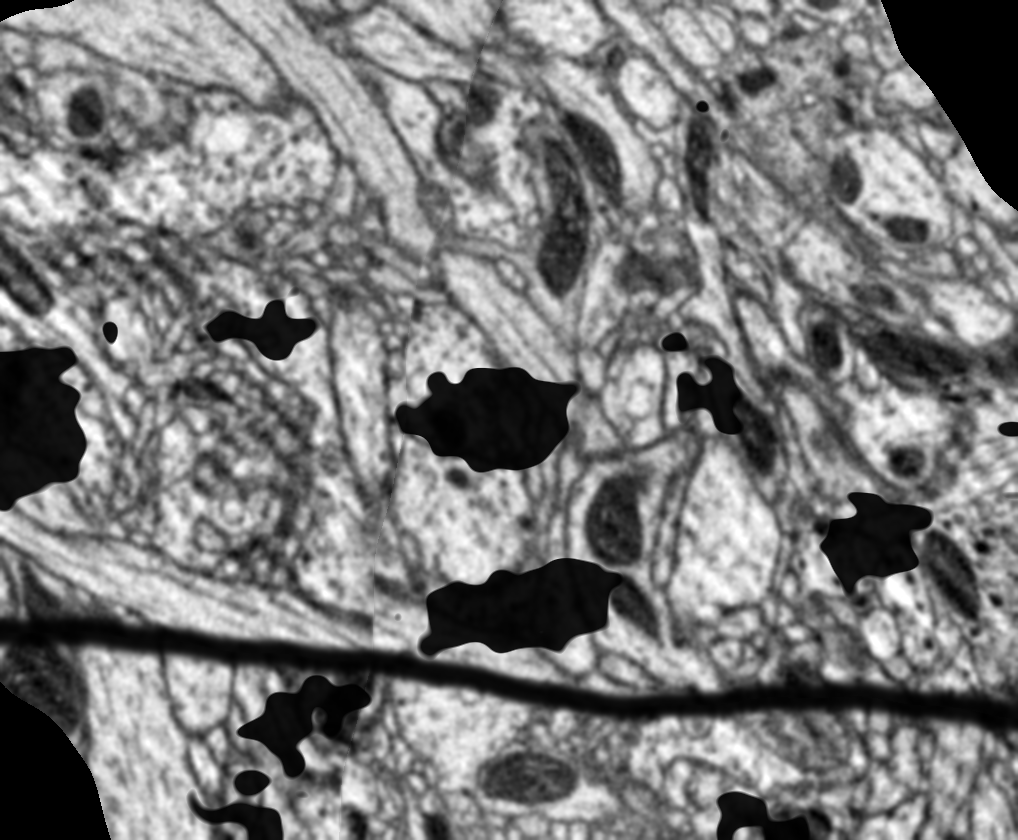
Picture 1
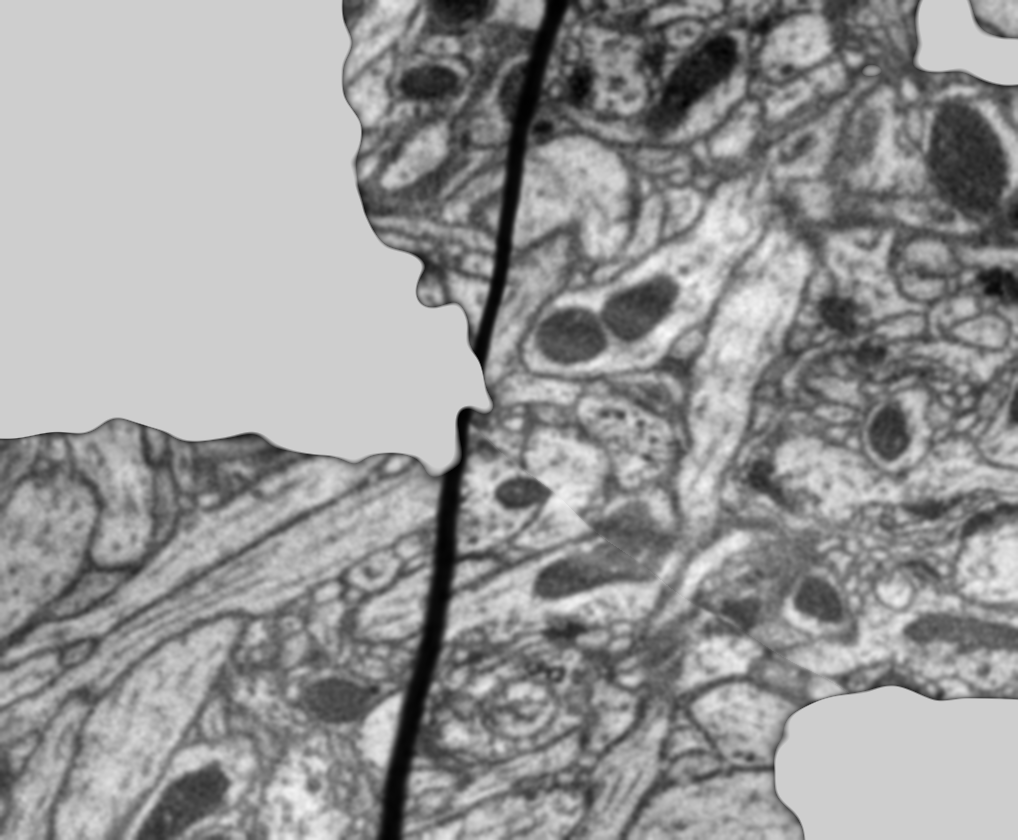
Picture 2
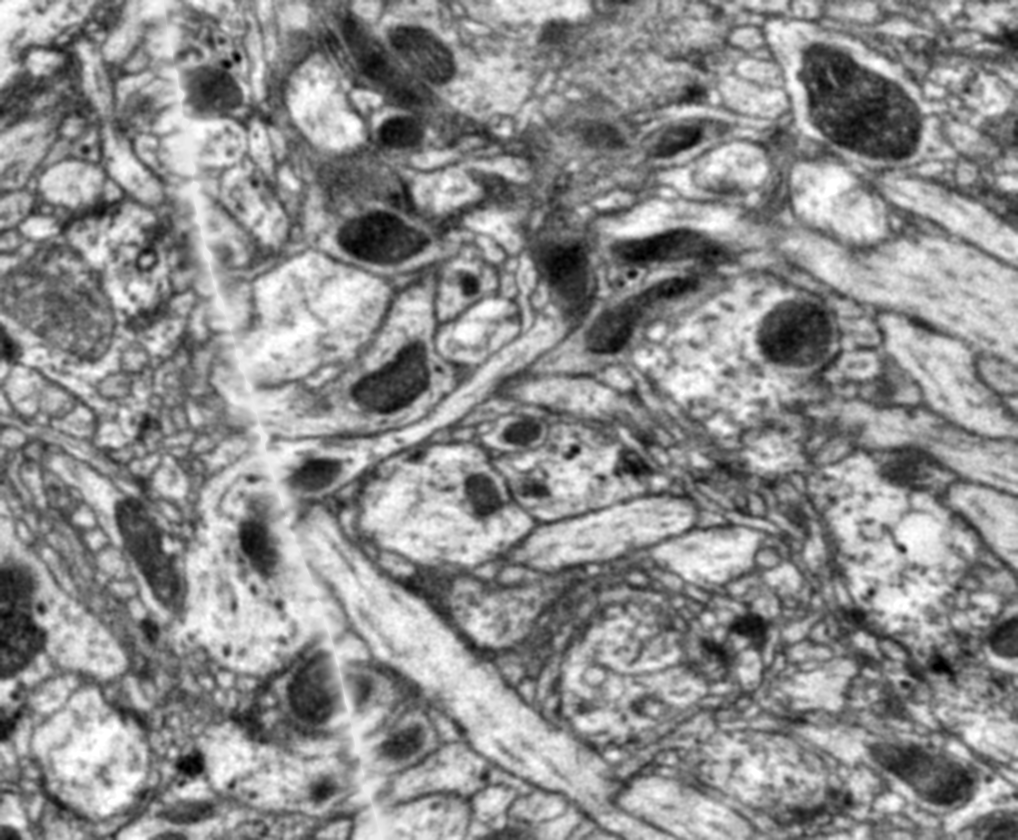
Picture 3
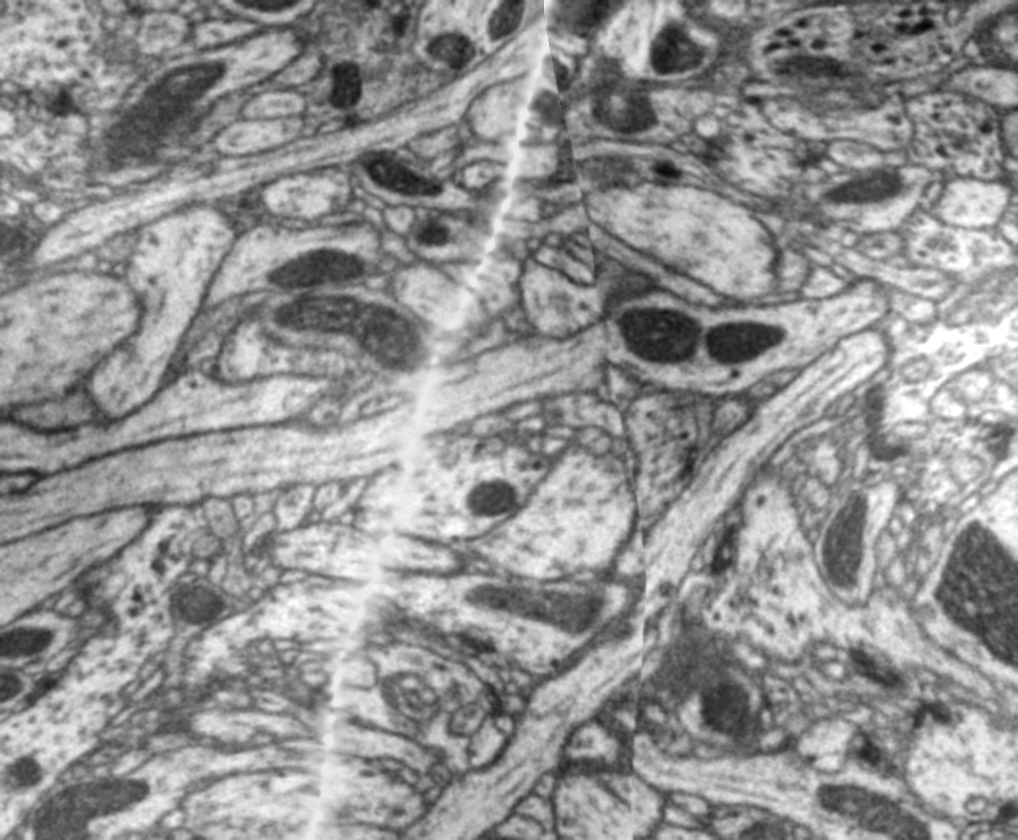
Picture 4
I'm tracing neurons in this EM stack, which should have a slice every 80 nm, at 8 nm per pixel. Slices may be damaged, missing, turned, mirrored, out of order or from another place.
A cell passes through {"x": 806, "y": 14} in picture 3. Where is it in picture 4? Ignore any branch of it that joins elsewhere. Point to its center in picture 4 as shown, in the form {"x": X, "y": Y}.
{"x": 163, "y": 30}

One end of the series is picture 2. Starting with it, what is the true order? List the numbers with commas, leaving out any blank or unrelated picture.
2, 4, 1, 3

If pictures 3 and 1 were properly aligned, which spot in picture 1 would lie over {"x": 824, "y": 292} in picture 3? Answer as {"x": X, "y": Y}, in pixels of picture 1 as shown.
{"x": 500, "y": 65}

